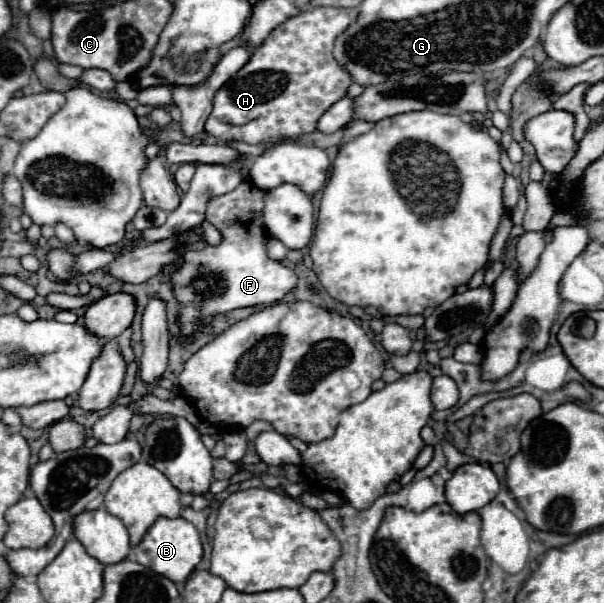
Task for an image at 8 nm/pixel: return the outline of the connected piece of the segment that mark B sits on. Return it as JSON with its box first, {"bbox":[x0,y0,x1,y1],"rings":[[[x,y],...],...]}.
{"bbox":[134,518,202,582],"rings":[[[158,518],[134,548],[134,560],[152,568],[152,572],[168,576],[172,582],[184,582],[202,560],[202,542],[198,530],[184,518]]]}

